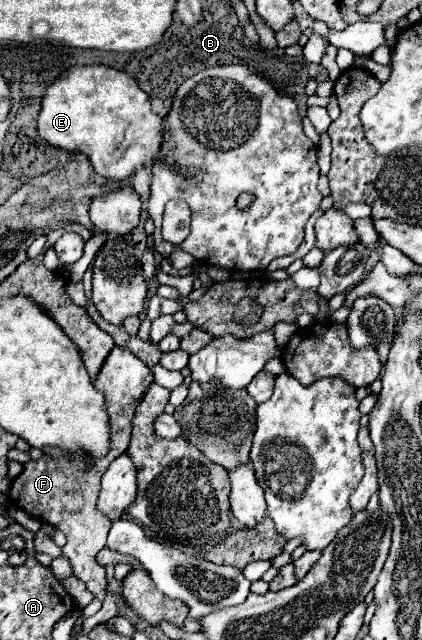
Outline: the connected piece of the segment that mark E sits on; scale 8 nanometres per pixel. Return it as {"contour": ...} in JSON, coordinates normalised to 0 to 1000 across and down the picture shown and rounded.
{"contour":[[[178,103],[140,119],[102,150],[88,203],[92,213],[130,231],[206,241],[225,269],[268,284],[296,284],[325,263],[386,250],[386,184],[358,172],[358,150],[325,134],[315,119],[254,103]]]}

